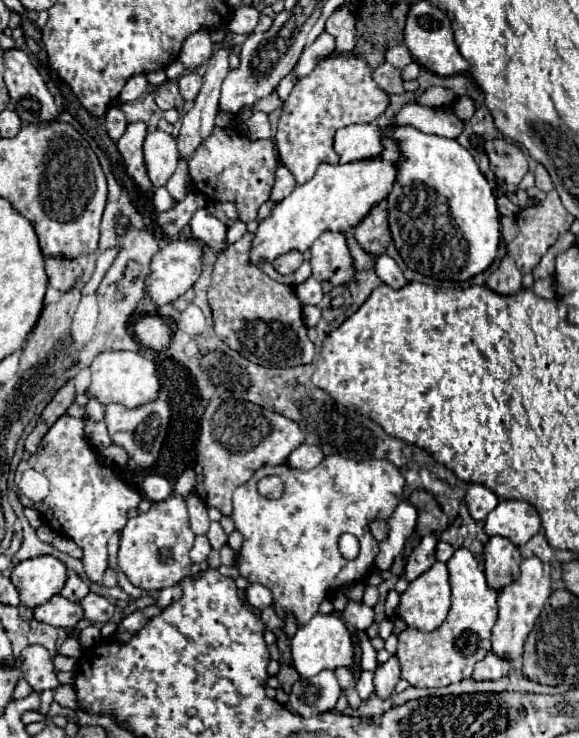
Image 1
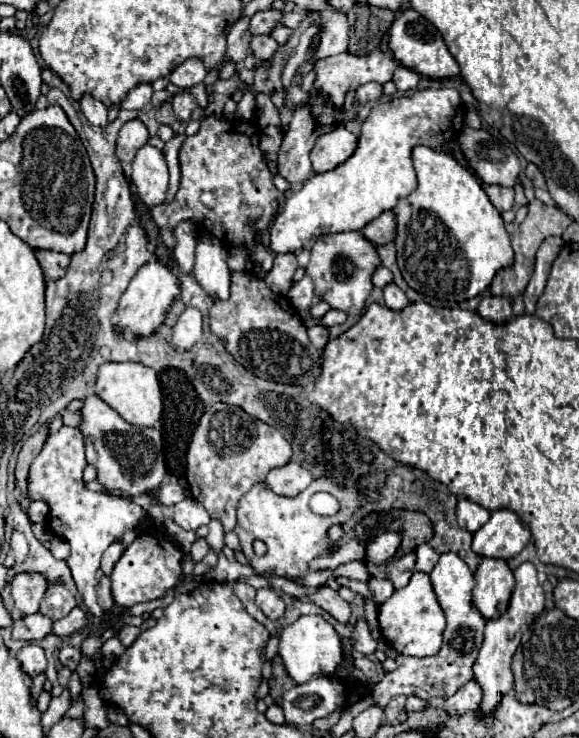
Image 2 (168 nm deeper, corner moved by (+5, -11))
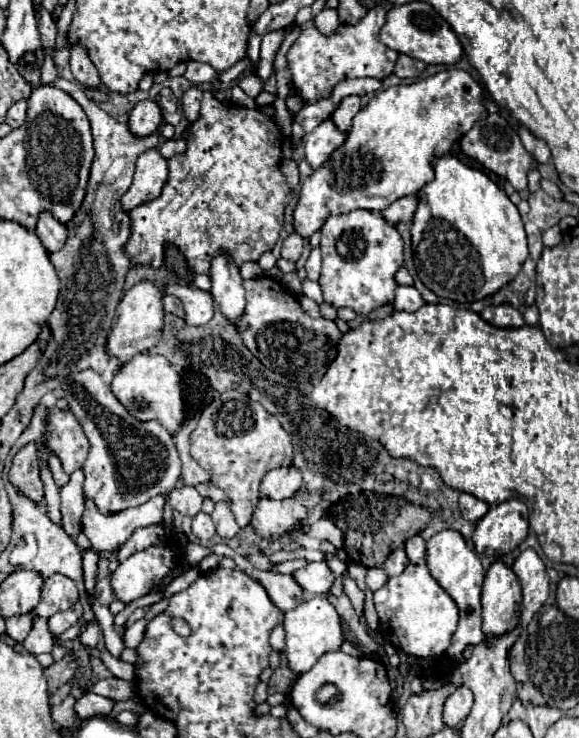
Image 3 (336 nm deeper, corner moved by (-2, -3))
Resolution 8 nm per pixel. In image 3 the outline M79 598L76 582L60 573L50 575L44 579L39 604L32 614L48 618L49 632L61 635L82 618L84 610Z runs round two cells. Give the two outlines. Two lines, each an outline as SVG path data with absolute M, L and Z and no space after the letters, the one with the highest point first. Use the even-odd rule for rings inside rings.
M60 573L50 575L44 579L39 604L33 609L32 614L52 617L59 611L71 609L75 603L78 603L79 598L76 582Z
M78 601L71 609L59 611L52 615L52 617L48 617L49 632L53 636L61 635L66 629L79 622L84 611L81 605L81 602Z

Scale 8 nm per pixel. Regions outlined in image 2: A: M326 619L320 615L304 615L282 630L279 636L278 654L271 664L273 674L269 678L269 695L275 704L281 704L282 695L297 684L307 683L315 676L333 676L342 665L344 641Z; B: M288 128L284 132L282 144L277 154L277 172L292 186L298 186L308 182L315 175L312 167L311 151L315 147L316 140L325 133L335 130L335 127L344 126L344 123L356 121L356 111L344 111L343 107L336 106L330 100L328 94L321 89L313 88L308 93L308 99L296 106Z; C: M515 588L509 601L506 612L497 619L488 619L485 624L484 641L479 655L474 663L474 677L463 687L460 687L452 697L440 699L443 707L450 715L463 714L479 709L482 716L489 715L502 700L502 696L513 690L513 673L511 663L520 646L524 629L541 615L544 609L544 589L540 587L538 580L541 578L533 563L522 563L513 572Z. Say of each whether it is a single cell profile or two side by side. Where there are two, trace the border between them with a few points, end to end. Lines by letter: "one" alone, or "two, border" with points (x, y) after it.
A: two, border (278, 653), (287, 674), (296, 684)
B: one
C: two, border (473, 679), (477, 682), (482, 692), (479, 708)

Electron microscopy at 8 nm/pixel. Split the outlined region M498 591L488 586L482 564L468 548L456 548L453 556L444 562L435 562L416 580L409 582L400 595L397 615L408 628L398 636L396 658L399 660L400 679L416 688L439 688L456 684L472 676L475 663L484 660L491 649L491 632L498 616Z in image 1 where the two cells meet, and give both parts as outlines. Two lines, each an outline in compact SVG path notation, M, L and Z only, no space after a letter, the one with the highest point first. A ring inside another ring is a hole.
M456 548L446 565L451 585L451 609L447 619L433 632L426 633L408 627L398 636L396 658L401 668L400 679L407 680L410 686L416 688L445 687L470 678L475 663L484 660L491 649L491 632L498 616L498 591L488 586L482 564L478 563L468 548Z
M437 561L416 580L409 582L405 592L400 595L396 616L404 620L409 628L429 633L437 630L443 624L450 609L451 585L449 584L449 572L446 563Z

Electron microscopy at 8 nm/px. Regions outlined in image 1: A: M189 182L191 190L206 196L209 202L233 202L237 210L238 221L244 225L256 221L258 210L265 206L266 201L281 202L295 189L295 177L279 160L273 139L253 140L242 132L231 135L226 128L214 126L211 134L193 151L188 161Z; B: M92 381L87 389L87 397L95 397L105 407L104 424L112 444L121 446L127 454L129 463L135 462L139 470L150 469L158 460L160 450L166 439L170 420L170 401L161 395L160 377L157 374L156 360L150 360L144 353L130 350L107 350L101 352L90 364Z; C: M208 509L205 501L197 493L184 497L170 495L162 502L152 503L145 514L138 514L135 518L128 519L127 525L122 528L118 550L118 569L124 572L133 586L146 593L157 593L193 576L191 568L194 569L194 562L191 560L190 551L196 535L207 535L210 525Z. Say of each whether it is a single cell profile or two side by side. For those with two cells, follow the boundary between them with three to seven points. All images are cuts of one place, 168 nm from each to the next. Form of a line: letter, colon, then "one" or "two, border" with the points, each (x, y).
A: two, border (279, 160), (275, 168), (272, 190), (269, 194), (270, 200)
B: two, border (161, 395), (134, 408), (114, 402), (103, 406)
C: two, border (184, 497), (188, 527), (195, 535)

